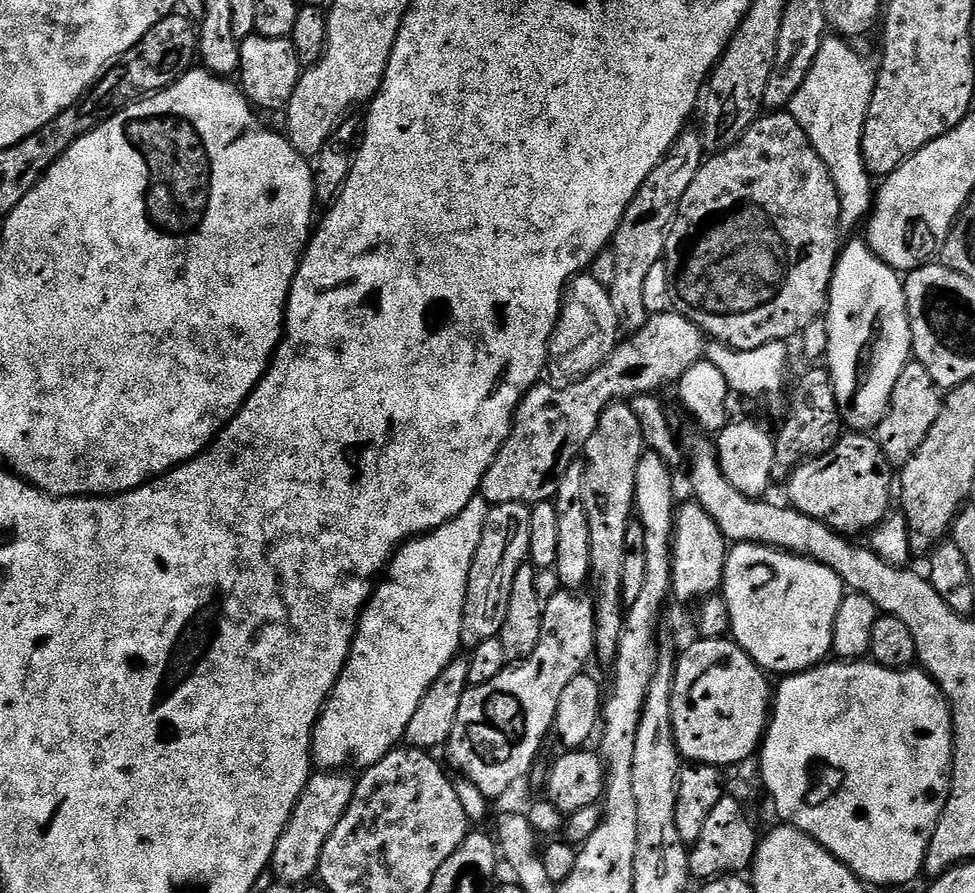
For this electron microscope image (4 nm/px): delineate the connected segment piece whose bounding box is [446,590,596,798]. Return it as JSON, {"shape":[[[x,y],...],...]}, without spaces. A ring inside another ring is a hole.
{"shape":[[[559,590],[552,597],[547,597],[542,618],[542,639],[538,642],[538,650],[530,654],[530,658],[515,666],[505,668],[498,678],[486,682],[482,686],[469,686],[466,694],[462,694],[462,706],[458,706],[458,722],[454,722],[454,734],[448,739],[446,753],[452,764],[461,772],[463,779],[478,788],[487,796],[504,796],[528,771],[556,723],[558,698],[562,698],[562,690],[570,686],[574,677],[581,675],[593,659],[596,651],[596,610],[591,599],[588,600],[576,590]]]}

